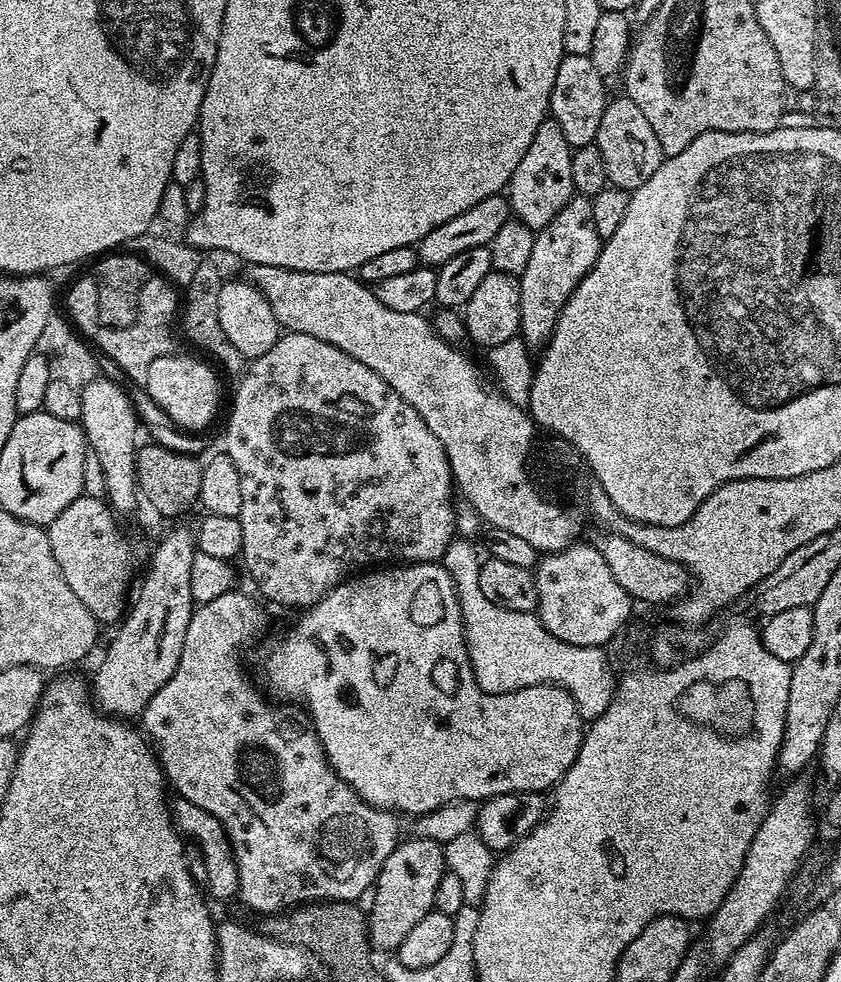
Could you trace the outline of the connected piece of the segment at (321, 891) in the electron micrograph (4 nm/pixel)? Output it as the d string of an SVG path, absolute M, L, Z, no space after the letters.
M233 590L226 594L218 594L210 602L199 605L193 611L190 618L190 626L186 626L186 642L182 642L182 658L178 658L178 670L150 702L146 702L144 711L140 713L139 723L144 723L142 732L150 741L151 747L156 753L156 759L160 761L160 769L164 772L165 781L176 787L176 796L186 798L194 802L194 806L202 806L206 814L212 814L224 829L224 835L228 837L232 845L232 857L236 863L236 891L238 900L241 900L248 908L253 908L259 914L276 914L281 910L291 909L301 902L327 902L329 900L359 901L359 896L369 891L375 885L376 876L380 872L382 862L396 849L400 828L396 825L397 813L383 808L371 808L365 800L346 782L342 782L336 773L328 767L328 760L324 757L324 748L320 745L320 739L312 731L309 721L303 715L295 712L295 707L279 708L268 700L260 697L260 692L248 681L244 668L240 665L240 651L244 644L248 644L260 632L264 624L264 616L260 608L244 592Z

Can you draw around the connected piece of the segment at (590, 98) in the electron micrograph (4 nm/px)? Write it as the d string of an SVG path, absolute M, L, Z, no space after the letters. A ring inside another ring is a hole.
M564 55L560 59L558 72L554 74L554 84L548 102L550 119L558 130L562 132L562 138L570 147L581 148L595 141L598 134L598 122L602 122L606 95L604 96L605 77L594 70L594 62L590 62L586 56Z

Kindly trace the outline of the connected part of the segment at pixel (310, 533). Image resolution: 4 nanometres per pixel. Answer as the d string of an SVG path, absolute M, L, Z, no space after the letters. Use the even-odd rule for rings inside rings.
M285 331L274 342L274 346L270 346L270 350L266 350L266 354L262 354L262 358L251 361L245 367L242 375L235 381L236 393L232 396L232 409L228 412L228 429L224 432L224 444L226 447L226 455L230 458L230 462L234 462L234 467L238 469L238 482L242 485L242 510L238 517L242 526L242 546L240 547L239 559L244 560L244 568L248 571L250 579L256 583L256 588L269 600L272 604L281 604L284 608L296 608L295 610L303 610L311 604L316 604L325 594L334 586L338 586L344 580L349 579L353 574L359 573L361 570L371 569L373 566L403 566L406 564L431 564L439 561L443 557L444 551L454 539L452 533L452 492L454 496L454 481L452 479L452 471L448 465L448 459L444 453L444 448L438 440L430 434L430 430L416 410L410 407L397 394L385 380L378 378L378 374L374 374L374 370L370 370L370 366L366 366L362 362L358 362L354 358L350 358L350 354L346 354L342 350L338 350L334 346L330 346L330 342L322 342L318 338L310 338L310 334L298 334L297 332Z

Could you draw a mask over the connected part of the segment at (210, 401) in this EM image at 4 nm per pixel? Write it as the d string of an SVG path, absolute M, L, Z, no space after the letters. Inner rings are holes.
M169 354L154 358L154 362L150 362L150 370L146 370L142 388L167 414L169 421L173 425L177 424L177 429L185 433L200 434L204 432L203 428L211 426L212 419L220 408L220 384L216 381L217 369L203 359L200 361L192 356L176 355Z

